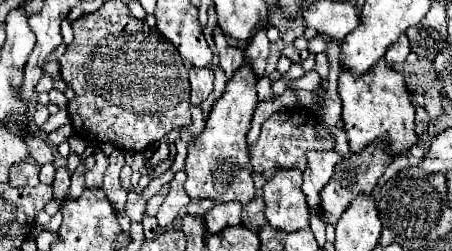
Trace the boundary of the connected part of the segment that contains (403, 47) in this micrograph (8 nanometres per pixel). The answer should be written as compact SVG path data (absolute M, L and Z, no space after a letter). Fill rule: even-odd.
M403 34L403 36L401 36L395 44L391 44L389 50L385 52L385 62L389 62L389 64L405 62L405 58L407 58L409 52L411 52L411 48L409 48L409 40L407 40L407 36Z

